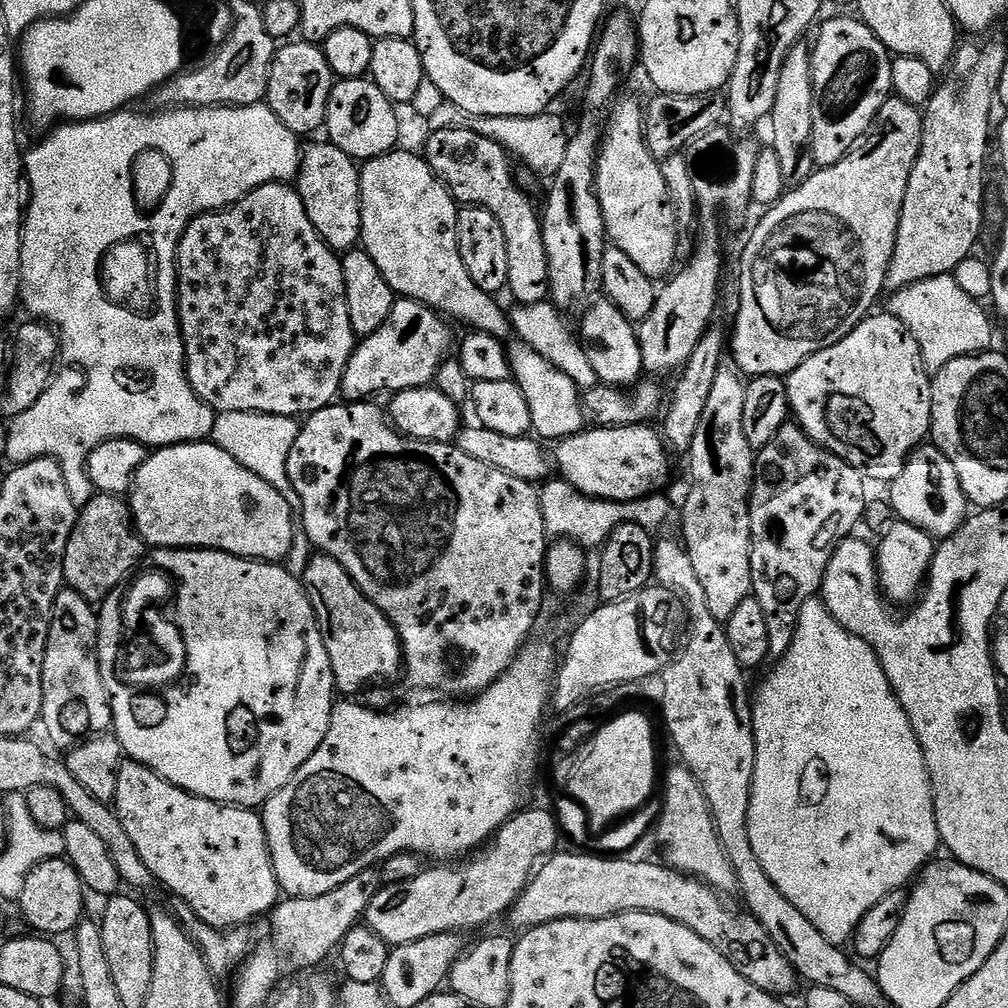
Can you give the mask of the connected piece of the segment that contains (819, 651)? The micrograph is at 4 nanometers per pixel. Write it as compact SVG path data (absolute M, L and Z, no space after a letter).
M809 602L804 605L798 614L794 642L786 655L779 657L777 664L780 665L765 678L764 685L757 692L755 689L752 704L756 761L748 815L750 846L754 846L754 854L758 857L758 862L762 862L762 870L770 874L770 882L774 882L774 886L782 890L782 894L786 894L786 898L790 898L790 902L794 902L794 906L798 906L798 910L802 910L802 914L806 914L806 918L814 922L814 926L818 926L818 930L822 930L826 938L830 938L830 942L844 946L851 941L858 922L862 922L862 918L866 918L866 914L874 910L874 906L878 906L878 902L882 902L886 894L901 891L937 855L936 848L939 849L941 843L938 822L932 805L932 780L928 777L928 767L918 738L874 650L862 638L847 632L831 616L830 610L823 602Z

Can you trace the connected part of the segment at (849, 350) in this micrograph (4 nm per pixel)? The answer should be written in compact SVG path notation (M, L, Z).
M869 314L865 316L854 331L846 334L846 338L842 338L842 342L834 342L834 346L830 346L813 356L808 356L806 362L802 362L794 371L788 373L786 377L788 406L795 423L800 425L801 430L819 448L825 448L828 452L833 452L838 458L845 460L851 468L860 472L865 481L885 480L885 482L891 482L898 478L898 474L902 474L908 457L929 439L932 430L932 376L928 367L924 365L918 342L906 330L904 323L891 314L876 315Z

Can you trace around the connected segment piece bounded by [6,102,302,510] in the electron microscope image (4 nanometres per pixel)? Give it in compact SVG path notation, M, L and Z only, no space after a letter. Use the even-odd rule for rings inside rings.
M261 102L258 104L251 104L245 108L229 108L227 106L222 108L185 108L183 106L172 106L167 110L160 110L164 112L156 112L153 116L143 116L140 112L132 112L136 110L121 110L115 112L113 116L103 116L101 120L82 120L79 122L64 122L55 129L56 132L53 136L48 136L44 141L41 142L37 148L27 149L26 155L22 160L22 168L26 173L26 184L32 187L32 201L27 201L26 204L26 215L23 217L23 236L21 238L21 282L20 287L22 289L22 304L28 307L29 317L39 318L41 321L47 322L51 327L55 328L60 337L60 359L58 361L58 371L55 373L52 385L46 390L46 394L42 394L42 398L38 398L38 402L34 402L34 406L30 406L30 410L26 410L22 414L11 417L10 423L8 424L8 441L6 442L6 457L9 461L15 462L16 464L25 464L27 460L31 460L38 456L49 456L52 460L58 462L58 466L62 466L62 474L66 477L66 490L70 490L70 498L74 502L74 506L79 510L85 508L90 501L92 501L94 495L94 489L90 482L90 474L88 473L88 459L94 449L99 446L102 442L107 440L117 440L118 438L130 438L136 440L138 443L147 446L149 449L155 450L157 448L169 448L171 444L195 444L197 442L207 441L210 437L211 443L219 446L220 449L230 454L231 457L239 462L240 465L246 466L252 473L258 474L266 482L270 482L270 486L274 486L278 490L279 494L286 499L293 497L292 483L289 480L289 456L290 450L293 449L294 441L300 432L299 421L293 417L288 416L276 416L276 415L262 415L259 412L246 412L246 411L226 411L219 413L213 412L212 408L206 402L202 402L202 398L198 398L198 394L194 394L194 390L190 386L188 381L188 370L184 366L184 339L180 333L180 315L176 312L176 251L180 245L180 239L182 234L190 226L190 222L194 218L198 218L202 214L207 212L218 212L222 208L228 207L230 204L238 203L242 197L246 194L250 194L258 186L263 184L279 184L281 182L292 182L296 179L296 173L300 171L300 157L302 155L302 140L301 137L297 136L296 133L292 132L286 126L282 126L282 122L278 118L278 114L274 114L268 109L267 103ZM146 146L160 146L164 150L164 155L161 157L163 161L170 162L174 166L174 183L171 184L170 189L167 190L165 196L163 193L160 205L157 207L155 213L151 216L147 216L144 211L140 208L140 202L138 202L138 196L136 192L132 194L130 192L130 186L128 186L128 176L130 176L130 166L138 162L140 158L140 152L144 152Z

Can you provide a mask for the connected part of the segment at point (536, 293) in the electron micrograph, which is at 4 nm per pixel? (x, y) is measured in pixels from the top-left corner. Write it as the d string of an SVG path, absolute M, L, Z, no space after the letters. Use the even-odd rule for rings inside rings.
M462 128L438 130L428 138L428 165L432 167L432 173L448 187L457 205L485 208L494 214L494 218L498 218L498 222L502 222L502 230L506 230L506 250L510 250L507 291L512 292L515 303L545 303L549 299L550 289L542 216L537 205L535 208L531 198L516 185L509 151L490 138Z

